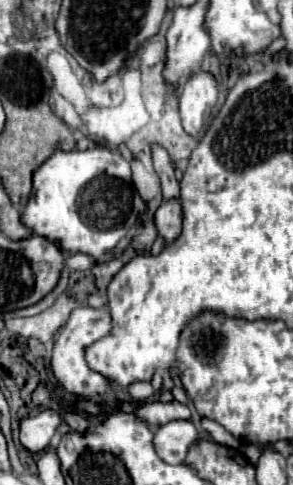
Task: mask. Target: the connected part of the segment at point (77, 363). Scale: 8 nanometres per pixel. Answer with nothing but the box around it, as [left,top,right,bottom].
[52,307,114,395]

